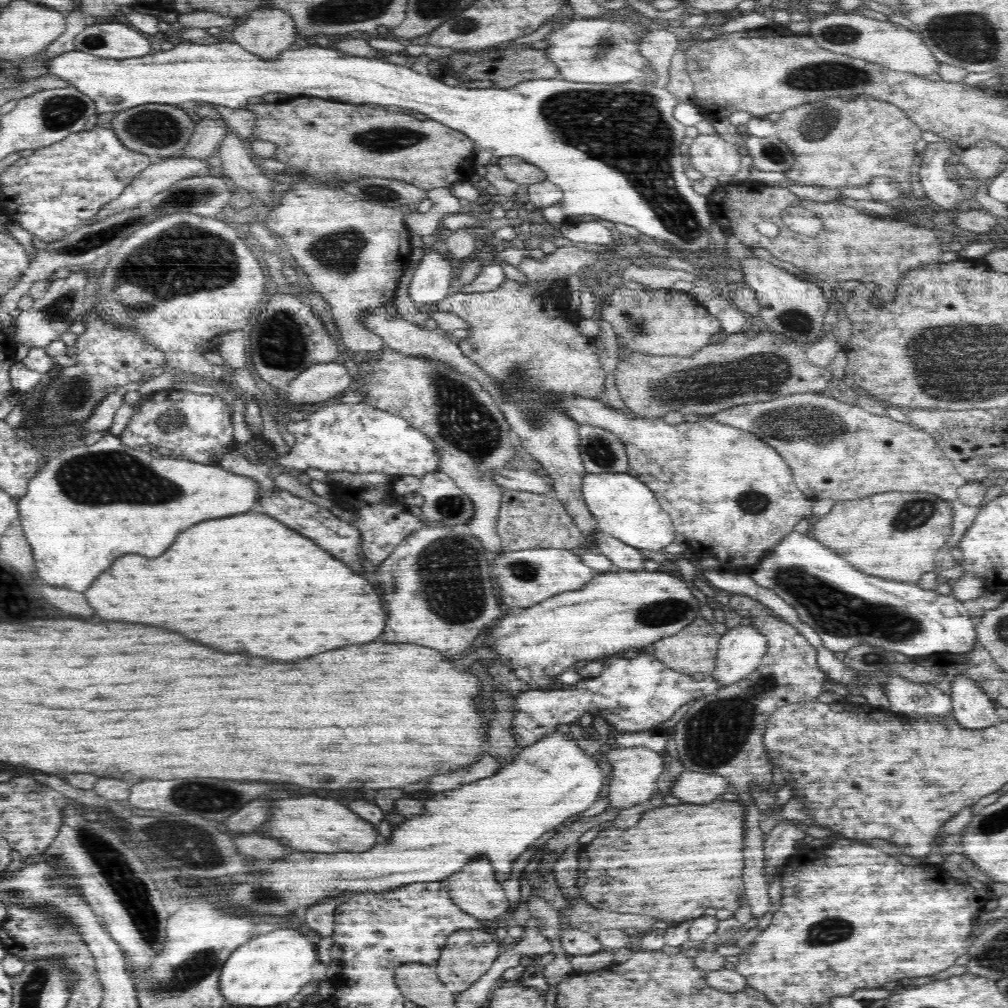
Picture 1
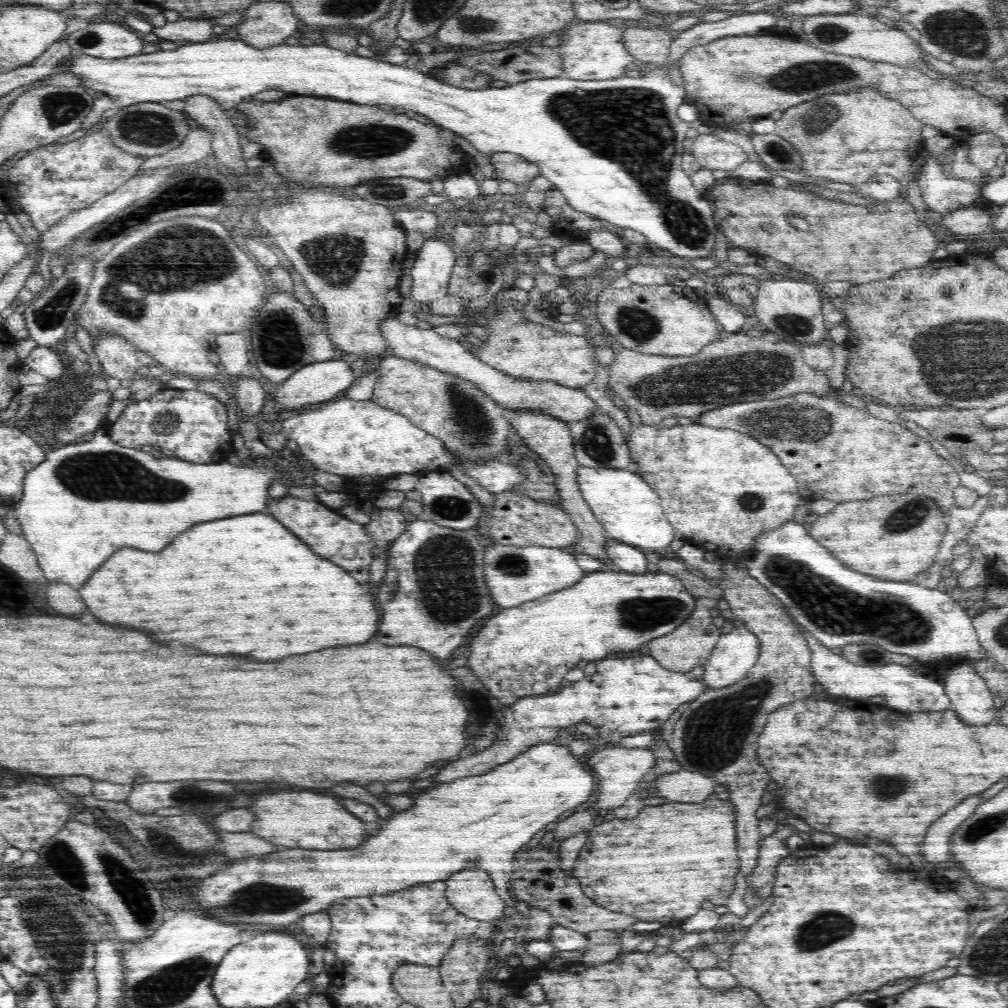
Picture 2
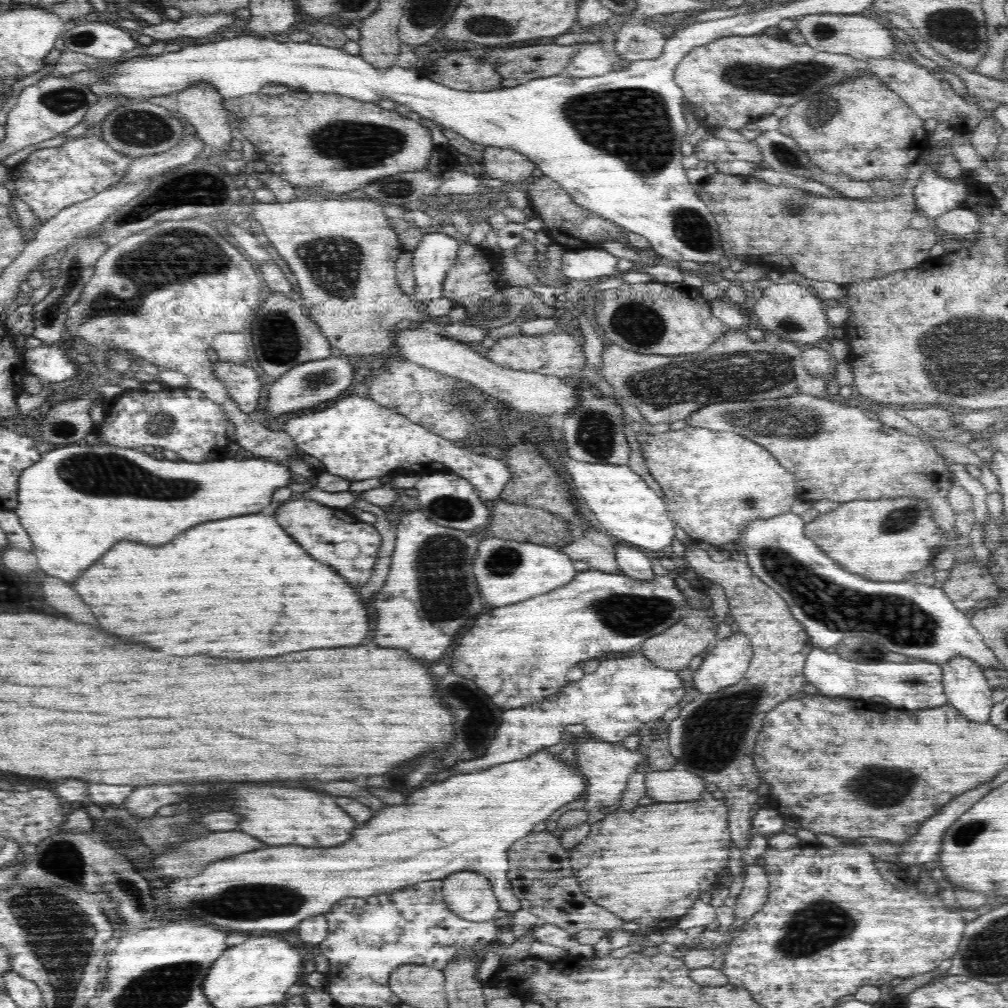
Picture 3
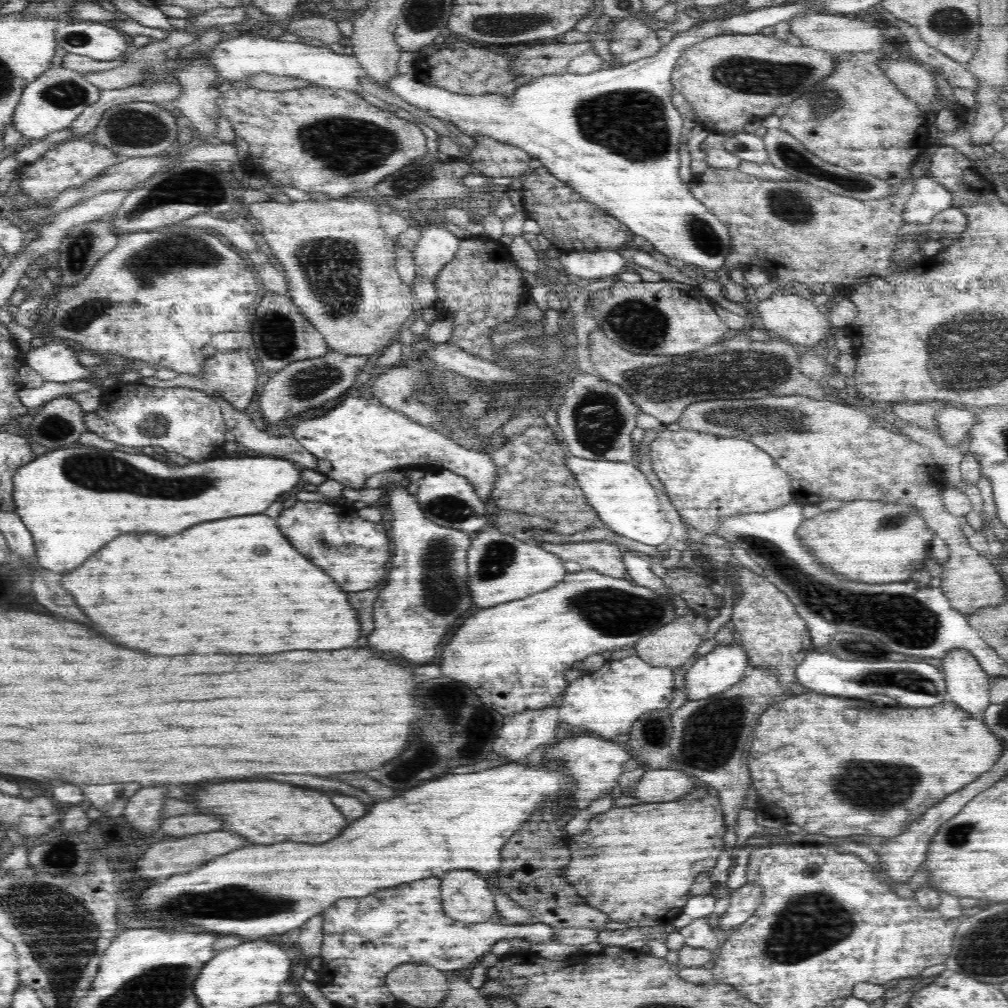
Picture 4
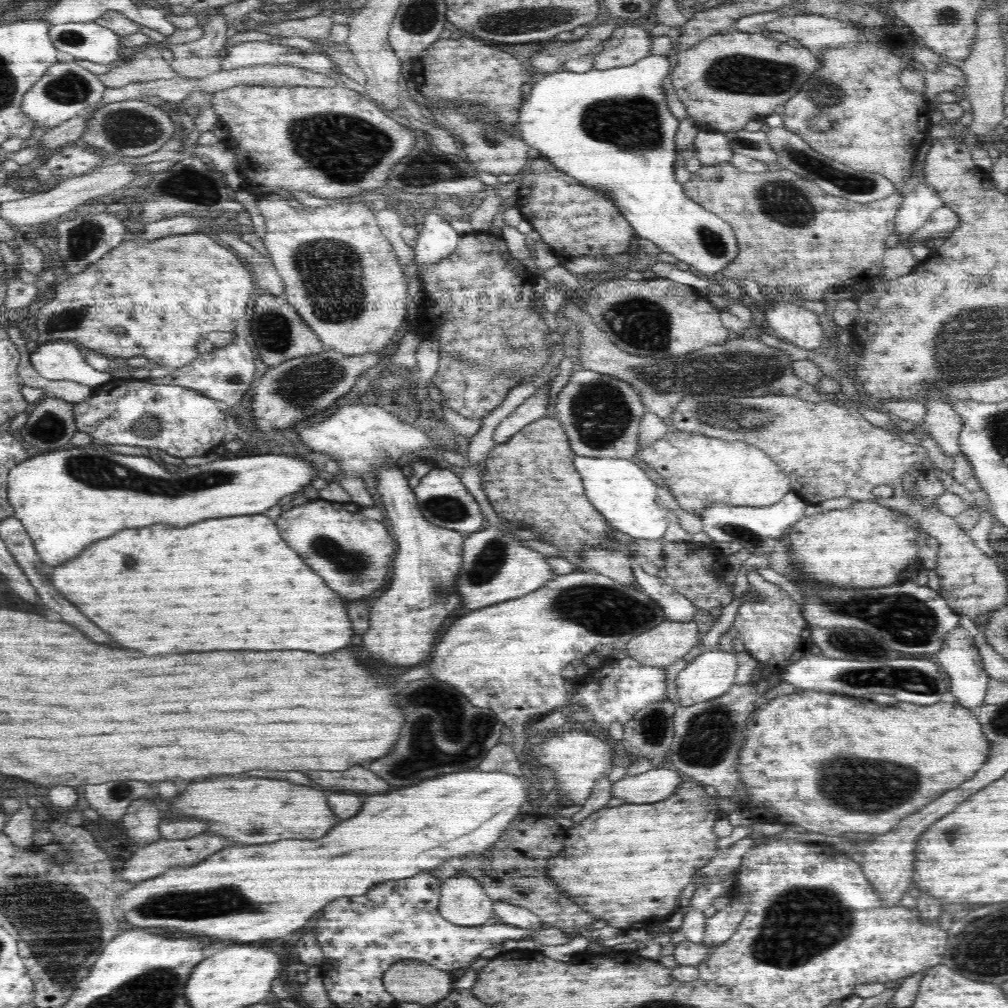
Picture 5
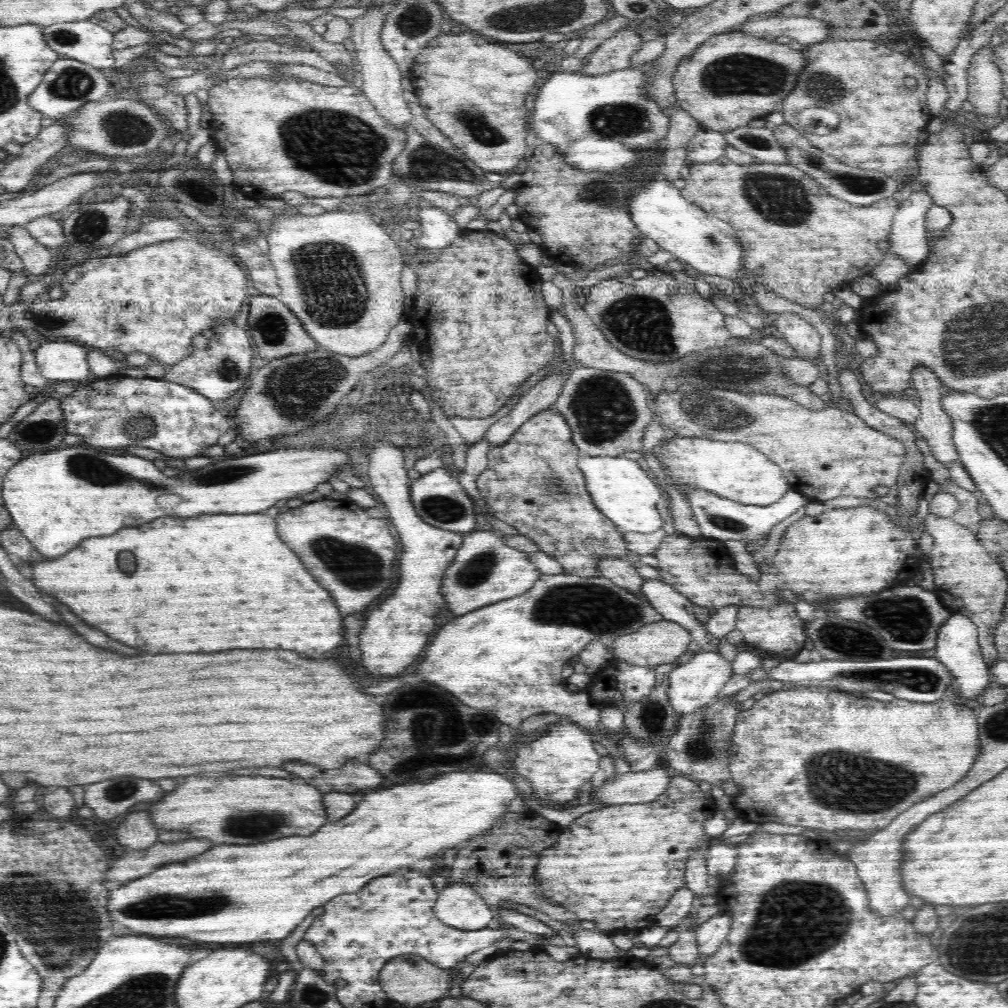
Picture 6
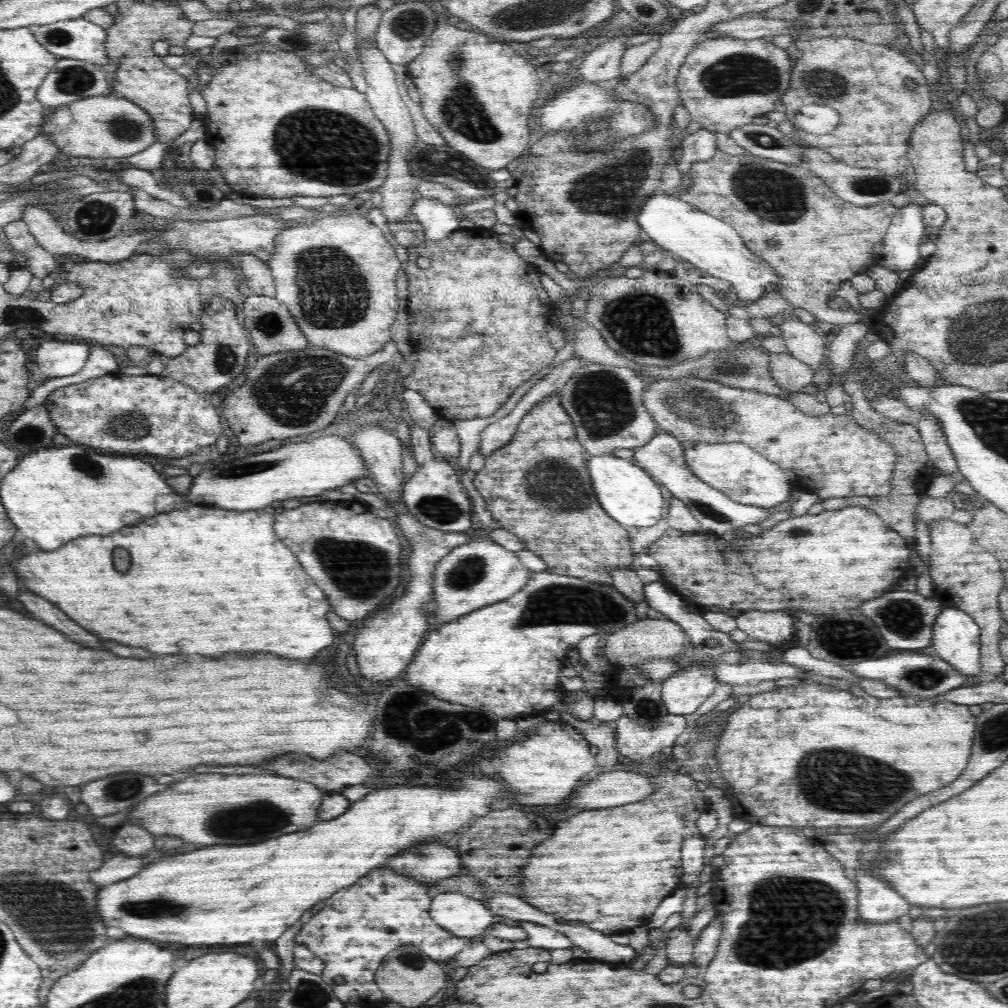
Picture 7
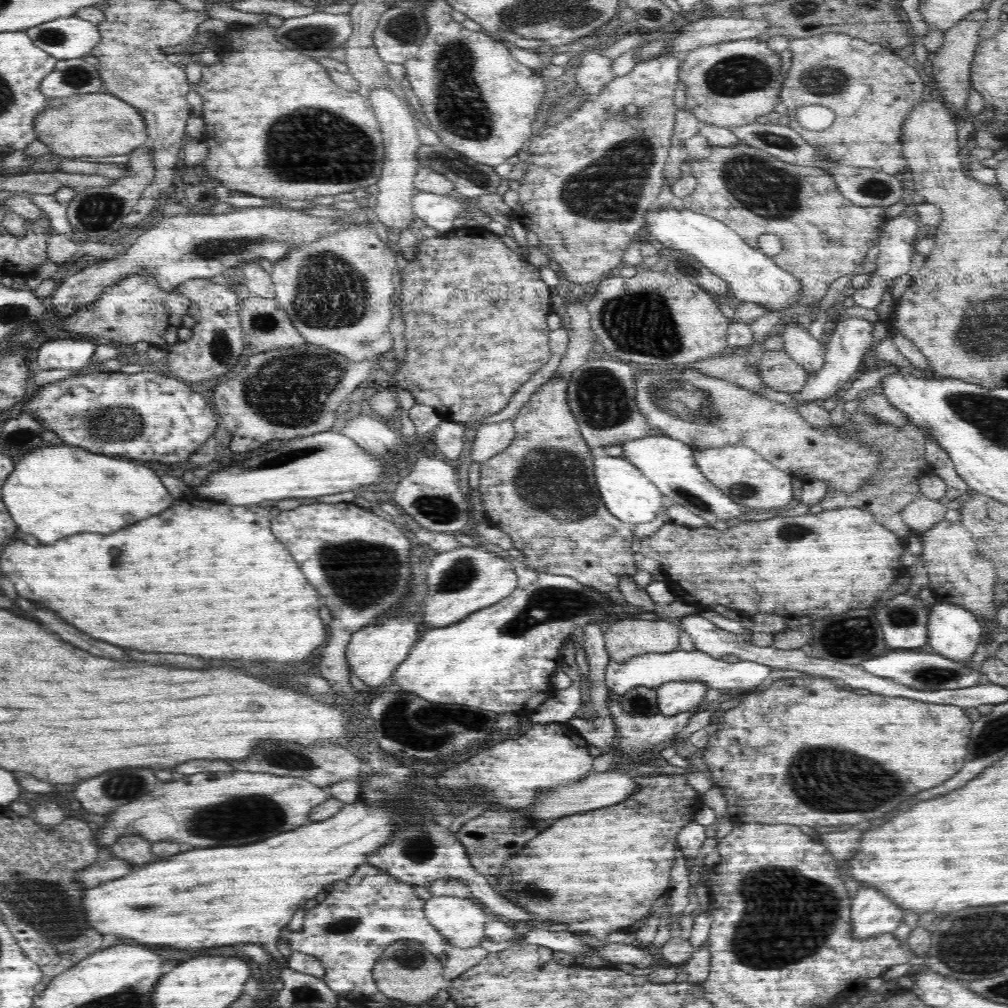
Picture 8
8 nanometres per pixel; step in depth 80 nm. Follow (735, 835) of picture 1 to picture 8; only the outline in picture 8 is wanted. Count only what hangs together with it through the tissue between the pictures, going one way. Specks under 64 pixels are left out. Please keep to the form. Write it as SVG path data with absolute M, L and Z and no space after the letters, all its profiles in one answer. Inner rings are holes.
M644 775L634 779L636 779L636 783L638 783L638 790L636 790L632 796L628 796L628 800L624 800L624 802L620 802L620 804L614 804L606 808L556 819L556 822L554 822L548 830L544 830L537 838L530 840L530 843L526 844L522 852L514 854L514 856L507 861L507 864L502 868L502 872L500 872L500 876L496 876L492 879L488 878L488 880L492 882L492 887L494 887L496 891L500 891L500 893L502 893L504 897L510 899L510 901L524 907L524 909L526 909L528 913L532 913L534 917L540 917L540 920L546 920L545 924L550 924L550 922L566 922L568 926L572 926L572 928L568 928L568 931L571 933L592 934L592 936L596 936L596 938L603 941L608 938L608 934L611 932L620 931L624 926L626 926L627 930L628 926L632 926L632 924L636 924L640 918L648 916L650 910L652 910L652 904L654 904L662 894L667 893L668 884L670 884L670 868L674 866L674 858L676 858L676 853L672 854L672 852L674 852L674 847L676 847L677 844L678 832L680 832L690 820L693 820L694 814L702 808L703 801L701 795L698 795L699 792L690 786L688 779L686 779L684 775Z

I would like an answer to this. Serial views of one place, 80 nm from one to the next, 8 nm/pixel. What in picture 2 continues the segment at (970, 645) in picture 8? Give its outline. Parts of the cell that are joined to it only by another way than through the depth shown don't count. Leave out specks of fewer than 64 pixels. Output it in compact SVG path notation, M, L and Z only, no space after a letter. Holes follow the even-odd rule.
M955 659L956 665L948 666L944 686L952 711L966 724L986 725L997 722L994 696L985 680L978 676L968 661Z

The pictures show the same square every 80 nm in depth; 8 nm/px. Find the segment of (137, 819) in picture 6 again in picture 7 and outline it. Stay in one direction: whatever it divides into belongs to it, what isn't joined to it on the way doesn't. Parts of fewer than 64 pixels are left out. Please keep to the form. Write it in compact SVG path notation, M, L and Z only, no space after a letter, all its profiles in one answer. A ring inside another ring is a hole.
M128 821L128 824L120 824L120 828L115 827L113 834L116 840L112 840L112 843L120 854L144 856L154 848L154 836L146 828L132 821Z

